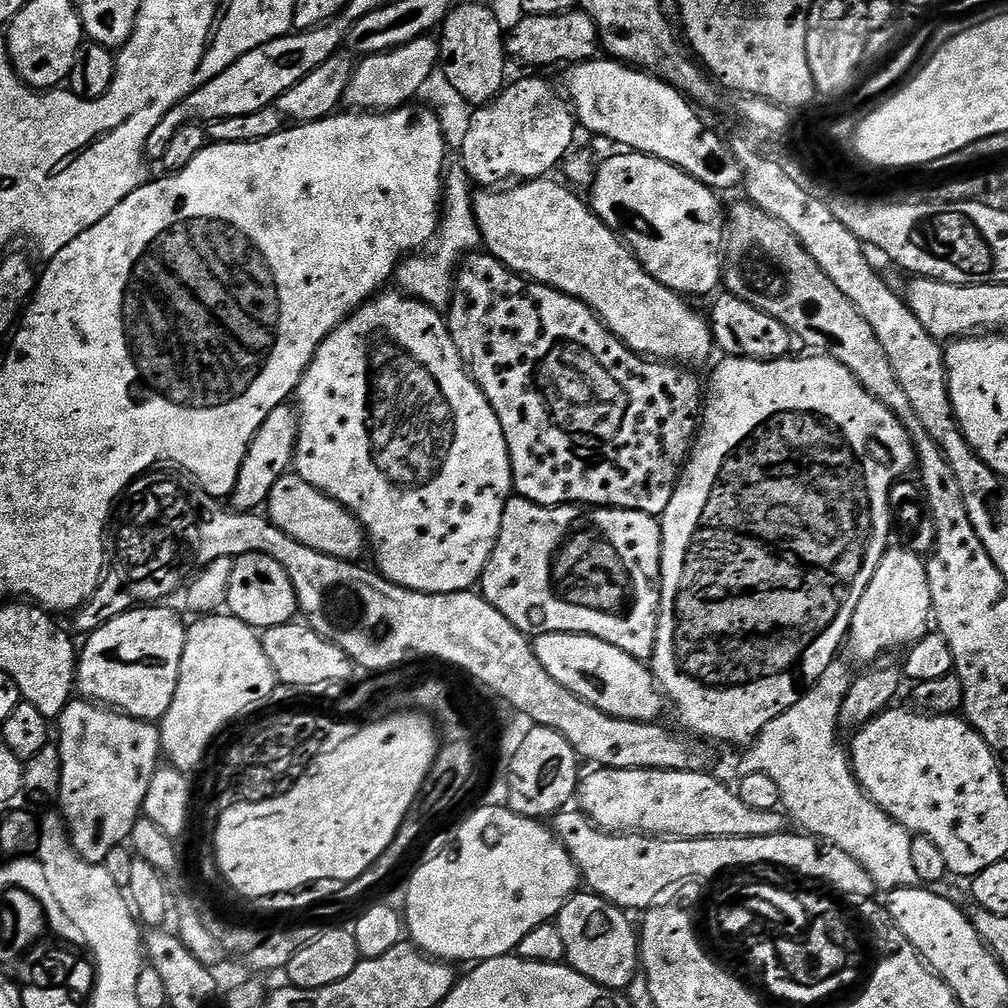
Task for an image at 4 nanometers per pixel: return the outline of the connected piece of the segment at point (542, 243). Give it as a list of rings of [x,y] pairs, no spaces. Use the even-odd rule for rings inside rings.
[[[541,178],[539,180],[525,180],[523,182],[513,183],[511,186],[501,187],[499,190],[480,190],[473,195],[472,206],[474,208],[474,218],[478,224],[480,231],[480,239],[483,247],[486,249],[487,255],[492,256],[498,262],[516,272],[519,276],[523,276],[535,283],[545,284],[554,290],[558,290],[567,296],[573,296],[582,301],[598,319],[607,326],[609,332],[623,342],[632,352],[636,352],[639,356],[651,358],[657,362],[671,362],[677,366],[696,366],[692,364],[704,364],[708,360],[708,355],[714,352],[714,341],[712,339],[712,330],[707,319],[704,320],[691,308],[689,301],[681,296],[678,292],[672,292],[666,286],[662,286],[662,282],[658,282],[649,274],[643,266],[636,260],[634,253],[629,250],[627,244],[620,239],[616,233],[611,232],[598,217],[587,203],[584,204],[575,196],[573,189],[567,183],[561,182],[559,179]]]

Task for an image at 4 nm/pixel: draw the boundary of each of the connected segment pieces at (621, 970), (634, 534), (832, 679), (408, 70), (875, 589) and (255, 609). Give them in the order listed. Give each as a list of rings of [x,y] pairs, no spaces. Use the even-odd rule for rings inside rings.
[[[591,890],[577,891],[566,906],[562,906],[554,921],[558,930],[562,930],[562,943],[566,945],[564,958],[568,967],[604,988],[627,990],[642,968],[638,928],[628,921],[628,916],[625,909],[603,900]]]
[[[513,495],[506,502],[498,542],[478,588],[485,600],[529,637],[573,632],[610,642],[636,660],[651,661],[660,613],[660,520],[625,508],[575,504],[547,508]]]
[[[837,658],[826,666],[822,678],[814,682],[807,692],[801,695],[790,710],[778,714],[774,722],[770,722],[757,734],[756,739],[747,745],[744,757],[740,760],[740,776],[746,774],[767,774],[776,783],[780,791],[780,802],[783,811],[793,821],[796,820],[807,835],[816,836],[825,845],[842,850],[854,858],[870,874],[873,885],[877,889],[911,888],[920,884],[918,874],[914,874],[914,865],[910,862],[910,846],[913,833],[904,828],[895,816],[886,814],[868,797],[862,785],[856,781],[856,773],[852,770],[852,762],[847,751],[840,749],[836,741],[836,732],[840,728],[840,711],[842,702],[850,690],[854,679],[853,665],[843,658]]]
[[[431,35],[419,36],[416,40],[406,42],[402,46],[392,48],[389,52],[375,52],[373,56],[365,56],[353,67],[352,77],[344,91],[343,103],[349,109],[362,112],[391,112],[394,108],[403,108],[424,88],[424,83],[437,71],[440,62],[439,43]]]
[[[889,547],[858,602],[858,610],[854,610],[846,648],[852,651],[851,659],[861,660],[861,665],[867,666],[879,656],[900,650],[896,648],[907,649],[930,631],[932,603],[928,566],[911,547],[908,548]]]
[[[257,552],[242,554],[231,561],[226,585],[226,608],[243,624],[248,624],[257,630],[291,624],[298,616],[294,586],[286,570],[282,570],[282,566],[274,562],[274,558]]]

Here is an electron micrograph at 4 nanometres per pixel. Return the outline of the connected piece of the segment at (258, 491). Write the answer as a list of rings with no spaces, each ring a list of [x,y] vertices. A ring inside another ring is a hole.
[[[291,403],[279,404],[262,422],[248,448],[246,458],[242,462],[242,470],[238,470],[238,482],[230,497],[230,504],[237,512],[256,512],[263,509],[268,502],[268,495],[278,482],[278,478],[289,475],[296,458],[296,435],[300,429],[296,409]]]

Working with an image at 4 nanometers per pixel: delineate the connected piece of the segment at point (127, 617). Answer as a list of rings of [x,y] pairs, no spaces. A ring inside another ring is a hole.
[[[133,606],[127,612],[118,614],[118,618],[110,618],[106,626],[87,633],[85,640],[88,641],[79,649],[76,661],[76,688],[79,695],[139,720],[163,720],[166,710],[170,710],[170,702],[174,702],[174,690],[178,690],[178,674],[187,637],[186,624],[180,621],[179,614],[172,608]]]

